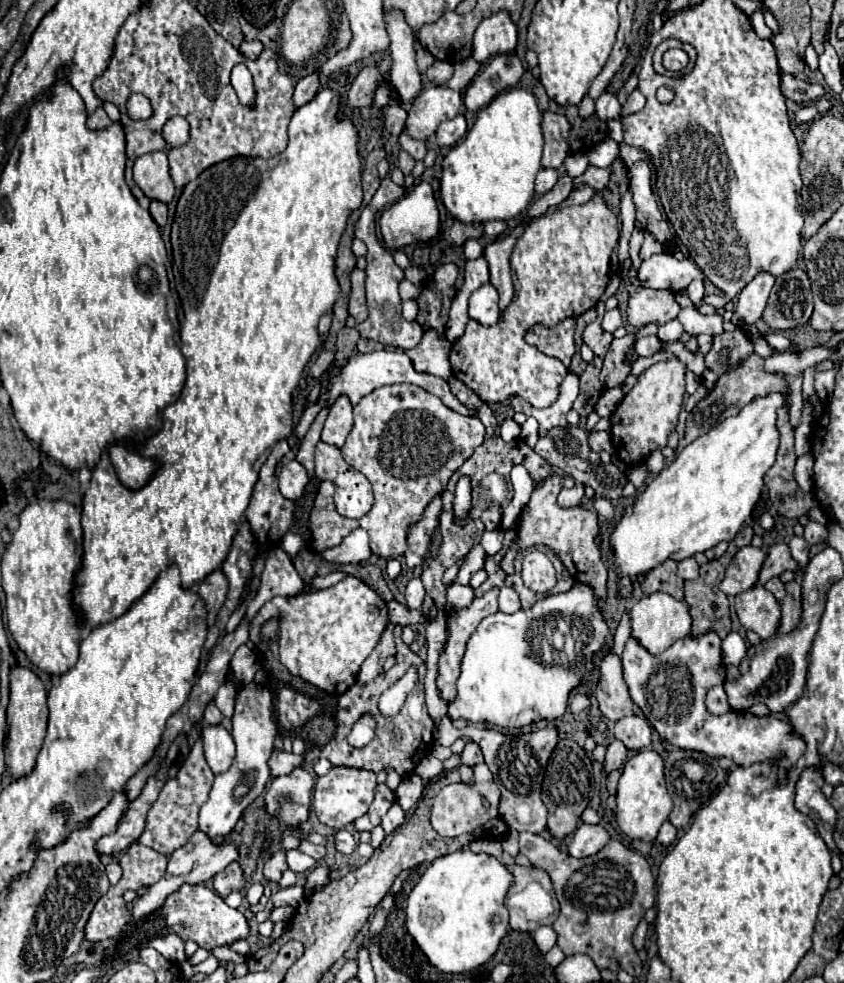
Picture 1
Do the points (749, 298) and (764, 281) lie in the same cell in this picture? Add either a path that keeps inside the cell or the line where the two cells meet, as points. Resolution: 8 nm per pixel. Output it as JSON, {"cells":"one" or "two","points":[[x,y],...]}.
{"cells":"one","points":[[763,294]]}

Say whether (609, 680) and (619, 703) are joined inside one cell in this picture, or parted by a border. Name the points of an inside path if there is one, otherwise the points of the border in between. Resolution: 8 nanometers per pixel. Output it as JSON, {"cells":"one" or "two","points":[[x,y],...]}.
{"cells":"one","points":[[613,692]]}

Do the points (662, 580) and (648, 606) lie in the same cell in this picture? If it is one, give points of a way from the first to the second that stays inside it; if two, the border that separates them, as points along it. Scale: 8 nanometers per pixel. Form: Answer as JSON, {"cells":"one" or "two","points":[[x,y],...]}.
{"cells":"two","points":[[645,596],[662,592],[668,593],[668,595],[671,595],[678,601],[684,600]]}

